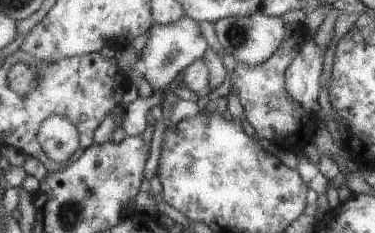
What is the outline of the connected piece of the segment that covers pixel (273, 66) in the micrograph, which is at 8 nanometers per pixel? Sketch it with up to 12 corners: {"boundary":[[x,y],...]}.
{"boundary":[[302,23],[261,65],[235,61],[233,87],[246,124],[298,155],[320,121],[286,85],[308,39]]}

